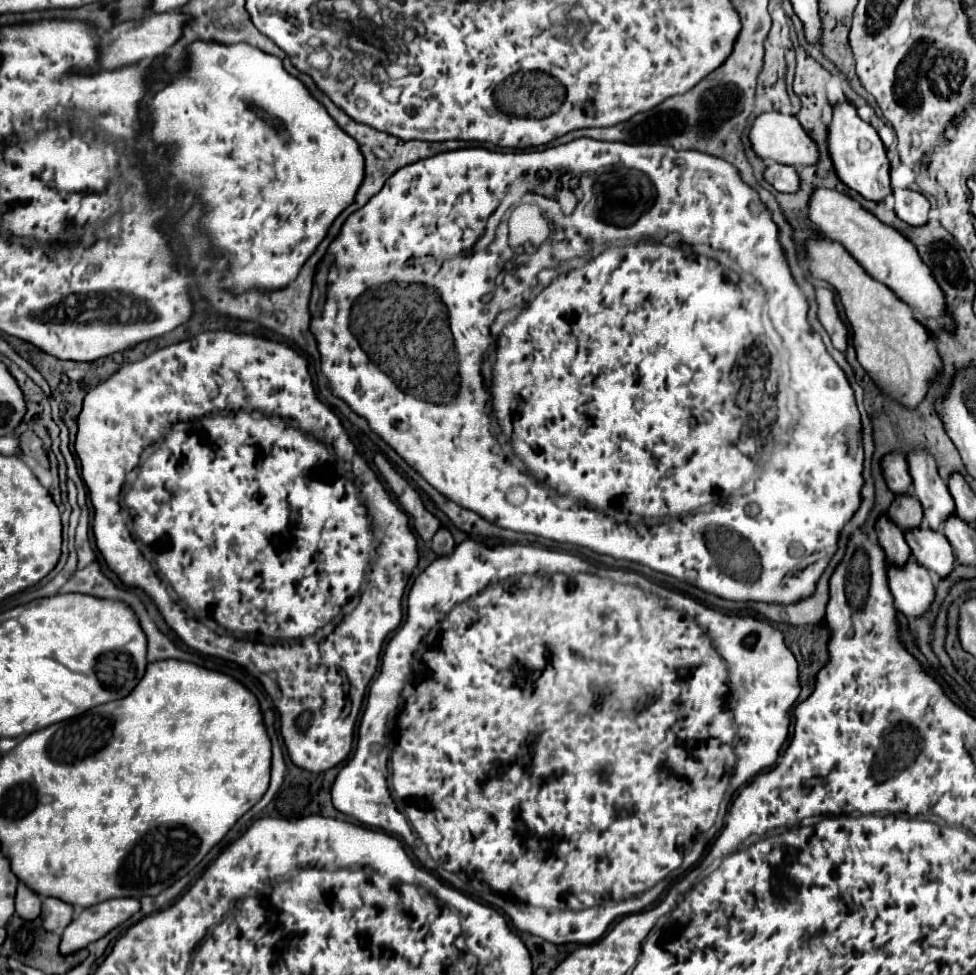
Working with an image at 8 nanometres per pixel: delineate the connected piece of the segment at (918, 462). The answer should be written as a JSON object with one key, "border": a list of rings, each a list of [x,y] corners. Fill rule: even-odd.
{"border":[[[917,451],[909,455],[907,463],[913,477],[913,493],[923,505],[923,527],[943,533],[943,523],[955,513],[955,501],[947,483],[939,477],[931,455]]]}

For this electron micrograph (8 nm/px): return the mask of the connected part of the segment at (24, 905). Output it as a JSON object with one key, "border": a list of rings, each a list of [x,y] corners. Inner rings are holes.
{"border":[[[23,881],[17,887],[15,909],[17,909],[17,915],[21,915],[23,919],[35,919],[41,913],[41,897],[39,897],[39,893],[29,889]]]}

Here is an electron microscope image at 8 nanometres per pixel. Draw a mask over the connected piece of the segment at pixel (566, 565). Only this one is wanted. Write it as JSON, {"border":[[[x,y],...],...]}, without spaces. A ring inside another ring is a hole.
{"border":[[[467,539],[467,541],[463,541],[463,543],[459,543],[459,545],[457,545],[457,547],[455,547],[455,551],[453,551],[453,555],[451,555],[451,557],[439,557],[439,559],[435,559],[435,561],[433,561],[433,563],[431,563],[431,565],[429,565],[429,567],[427,567],[427,569],[425,569],[425,571],[423,571],[423,573],[421,573],[421,575],[419,575],[419,577],[417,577],[417,579],[415,579],[415,583],[413,583],[413,587],[411,587],[411,591],[409,591],[409,597],[407,597],[407,621],[405,621],[405,623],[403,623],[403,625],[401,625],[401,627],[399,627],[399,629],[397,629],[397,631],[395,631],[395,635],[393,635],[393,637],[391,637],[391,641],[389,641],[389,643],[387,643],[387,647],[385,647],[385,653],[383,653],[383,665],[381,665],[381,671],[379,671],[379,675],[381,675],[381,679],[379,679],[379,677],[377,677],[377,679],[375,679],[375,681],[373,681],[373,685],[371,685],[371,689],[369,689],[369,699],[367,699],[367,709],[365,709],[365,713],[363,713],[363,717],[361,717],[361,725],[359,725],[359,727],[361,727],[361,737],[357,737],[357,747],[355,747],[355,751],[353,751],[353,755],[351,755],[351,757],[349,757],[349,761],[347,761],[347,763],[345,763],[345,767],[343,767],[343,769],[341,769],[341,771],[339,771],[339,775],[337,775],[337,779],[335,779],[335,783],[333,783],[333,789],[331,789],[331,795],[333,795],[333,805],[335,805],[335,809],[339,809],[339,811],[341,811],[341,813],[343,813],[343,814],[345,814],[345,815],[347,815],[347,816],[349,816],[349,817],[351,817],[351,818],[352,818],[352,819],[354,819],[354,820],[356,820],[356,821],[358,821],[358,822],[359,822],[359,823],[363,823],[363,825],[369,825],[369,827],[377,827],[377,829],[383,829],[383,831],[387,831],[387,833],[395,833],[395,835],[401,835],[401,837],[403,837],[403,839],[405,839],[405,843],[407,843],[407,845],[409,845],[409,847],[411,847],[411,849],[413,849],[413,829],[415,829],[415,831],[417,831],[417,837],[419,837],[419,839],[421,839],[421,841],[423,841],[423,845],[425,845],[425,847],[427,847],[427,853],[425,853],[425,851],[421,851],[421,849],[419,849],[419,851],[417,851],[417,853],[415,853],[415,855],[417,855],[417,859],[419,859],[419,861],[421,861],[421,863],[425,863],[425,861],[427,861],[427,857],[429,857],[429,859],[431,859],[431,861],[433,861],[433,865],[425,865],[425,867],[427,867],[427,869],[429,869],[429,871],[435,871],[435,873],[437,873],[437,875],[441,875],[441,877],[443,877],[443,879],[445,879],[445,881],[447,881],[447,883],[451,883],[451,885],[453,885],[453,887],[457,887],[457,889],[461,889],[461,891],[463,891],[463,893],[467,893],[467,895],[473,895],[473,897],[481,897],[481,899],[485,899],[485,901],[487,901],[487,903],[491,903],[491,905],[493,905],[493,907],[499,907],[499,909],[501,909],[501,911],[503,911],[503,913],[505,913],[505,915],[509,915],[509,919],[511,919],[511,923],[513,923],[513,927],[515,927],[515,929],[517,929],[517,931],[527,931],[527,933],[531,933],[531,935],[537,935],[537,937],[541,937],[541,939],[545,939],[545,941],[551,941],[551,943],[593,943],[593,941],[597,941],[597,939],[599,939],[599,937],[601,937],[601,935],[603,935],[603,933],[605,933],[605,931],[607,931],[607,927],[609,927],[609,925],[611,925],[611,923],[613,923],[613,921],[615,921],[615,919],[621,919],[621,917],[625,917],[625,915],[629,915],[629,913],[637,913],[637,911],[642,911],[642,910],[644,910],[644,909],[646,909],[646,908],[648,908],[648,907],[649,907],[649,906],[650,906],[650,905],[651,905],[651,903],[653,903],[653,901],[655,901],[655,899],[657,899],[657,897],[659,897],[659,896],[660,896],[660,895],[661,895],[661,891],[664,891],[664,889],[665,889],[665,890],[666,890],[666,889],[667,889],[667,887],[668,887],[668,885],[669,885],[669,882],[668,882],[668,881],[667,881],[667,880],[662,880],[662,881],[661,881],[661,879],[663,879],[663,877],[667,877],[667,875],[669,875],[669,873],[671,873],[671,871],[673,871],[673,869],[677,869],[677,867],[679,867],[679,865],[681,865],[681,867],[679,867],[679,873],[685,873],[685,871],[687,871],[687,869],[691,869],[691,867],[693,867],[693,865],[695,865],[695,864],[697,864],[697,861],[699,861],[699,859],[701,859],[701,858],[702,858],[702,856],[703,856],[703,854],[704,854],[704,852],[705,852],[705,848],[706,848],[706,847],[707,847],[707,843],[709,843],[709,841],[711,841],[711,839],[713,839],[713,837],[715,837],[715,835],[717,835],[717,831],[719,831],[719,829],[721,829],[721,821],[723,821],[723,817],[725,817],[725,811],[727,811],[727,803],[729,803],[729,799],[731,799],[731,795],[733,795],[733,793],[735,793],[735,791],[737,791],[737,789],[739,789],[739,787],[741,787],[741,785],[743,785],[743,783],[747,783],[747,781],[749,781],[749,779],[751,779],[751,777],[753,777],[753,775],[757,775],[757,773],[759,773],[759,772],[760,772],[760,771],[761,771],[761,770],[765,770],[765,769],[767,769],[767,767],[771,767],[771,765],[773,765],[773,763],[775,763],[775,761],[777,761],[777,757],[779,757],[779,749],[781,749],[781,745],[783,745],[783,743],[785,743],[785,739],[787,739],[787,733],[789,733],[789,709],[791,709],[791,705],[793,705],[793,703],[795,703],[795,699],[797,699],[797,697],[799,697],[799,691],[801,691],[801,689],[799,689],[799,671],[797,671],[797,661],[795,661],[795,657],[793,657],[793,653],[791,653],[791,651],[789,651],[789,649],[787,649],[787,647],[785,647],[785,641],[783,641],[783,635],[781,635],[781,631],[779,631],[779,629],[777,629],[777,627],[773,627],[773,625],[771,625],[771,623],[769,623],[769,621],[757,621],[757,619],[753,619],[753,617],[727,617],[727,615],[723,615],[723,613],[721,613],[721,611],[713,611],[713,609],[707,609],[707,607],[705,607],[705,605],[701,605],[701,603],[695,603],[695,601],[689,601],[689,599],[687,599],[687,601],[685,601],[685,599],[683,599],[683,601],[677,601],[677,603],[679,603],[679,607],[683,607],[683,613],[679,613],[679,609],[675,609],[675,605],[671,605],[671,601],[663,601],[663,587],[657,587],[657,585],[655,585],[655,583],[651,583],[651,581],[649,581],[649,583],[647,583],[647,585],[643,585],[643,589],[641,589],[641,587],[637,587],[637,585],[627,585],[627,583],[621,583],[621,575],[623,575],[623,573],[621,573],[621,571],[619,571],[619,577],[615,577],[615,571],[611,571],[611,569],[599,569],[599,567],[593,567],[593,565],[589,565],[589,563],[587,563],[587,561],[583,561],[583,559],[579,559],[579,557],[575,557],[575,555],[569,555],[569,553],[559,553],[559,551],[549,551],[549,549],[543,549],[543,547],[535,547],[535,545],[519,545],[519,543],[517,543],[517,545],[499,545],[499,547],[485,547],[485,545],[481,545],[481,543],[477,543],[477,541],[473,541],[473,539]],[[730,686],[731,686],[731,689],[735,689],[735,701],[737,701],[737,705],[735,705],[735,723],[737,723],[737,725],[739,725],[739,741],[737,741],[737,745],[735,745],[735,747],[734,747],[734,752],[735,752],[735,753],[733,753],[733,739],[735,739],[735,729],[733,729],[733,713],[731,713],[731,709],[729,709],[729,707],[727,707],[727,693],[729,693],[729,691],[730,691]],[[398,708],[399,708],[399,713],[397,713],[397,723],[395,723],[395,729],[397,729],[397,741],[395,741],[395,747],[393,747],[393,753],[391,753],[391,751],[389,751],[389,739],[390,739],[390,737],[389,737],[389,734],[387,734],[387,733],[388,733],[388,730],[387,730],[387,720],[388,720],[388,717],[389,717],[389,714],[394,714],[394,713],[396,713],[396,711],[397,711],[397,710],[398,710]],[[389,755],[391,755],[391,767],[393,767],[393,779],[391,779],[391,783],[393,783],[393,791],[395,791],[395,799],[393,799],[393,795],[391,795],[391,791],[389,791],[389,785],[387,785],[387,777],[389,777],[389,769],[387,769],[387,763],[389,763]],[[729,783],[731,783],[731,789],[729,789],[729,791],[727,791],[727,797],[725,797],[725,801],[723,801],[723,809],[721,809],[721,815],[719,815],[719,821],[717,821],[717,823],[715,823],[715,819],[717,819],[717,811],[719,811],[719,803],[721,803],[721,799],[723,799],[723,793],[725,793],[725,789],[727,789],[727,787],[729,787]],[[403,821],[407,821],[407,823],[409,823],[409,827],[405,827],[405,825],[403,825]]]}

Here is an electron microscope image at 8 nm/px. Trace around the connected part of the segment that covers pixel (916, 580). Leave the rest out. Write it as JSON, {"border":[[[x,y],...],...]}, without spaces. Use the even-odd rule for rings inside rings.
{"border":[[[911,561],[907,569],[899,573],[887,573],[889,587],[895,597],[895,607],[907,617],[923,617],[929,613],[929,607],[935,601],[935,579],[929,569],[923,569],[919,563]]]}

